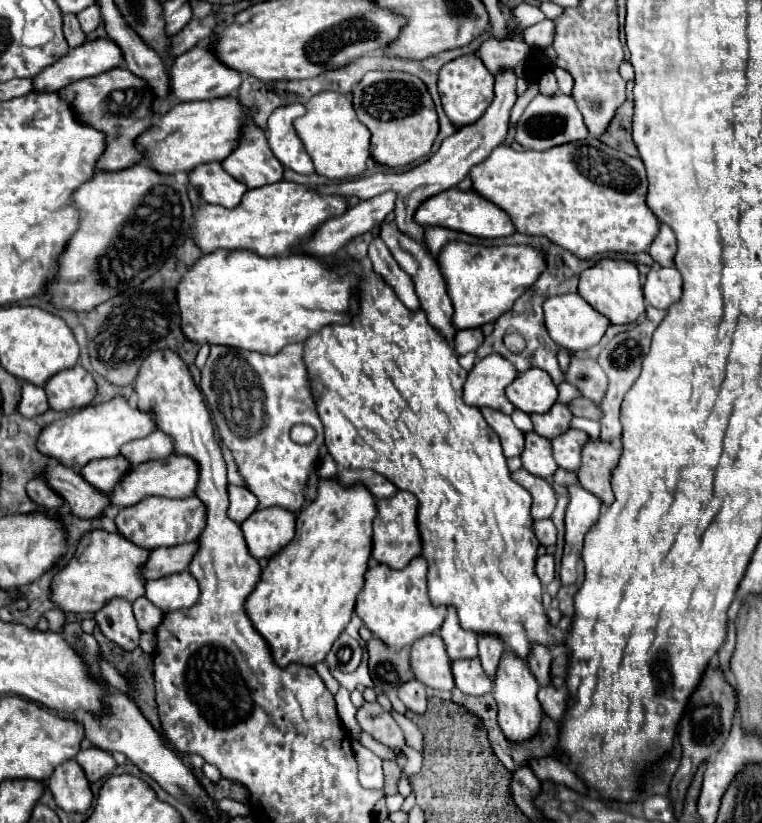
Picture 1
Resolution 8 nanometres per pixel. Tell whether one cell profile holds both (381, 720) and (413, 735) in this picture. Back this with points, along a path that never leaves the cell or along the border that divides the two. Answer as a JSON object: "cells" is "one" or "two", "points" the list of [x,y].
{"cells":"two","points":[[391,712],[392,716],[394,717],[394,720],[396,720],[398,726],[400,726],[400,728],[402,729],[402,732],[404,733],[405,737]]}

